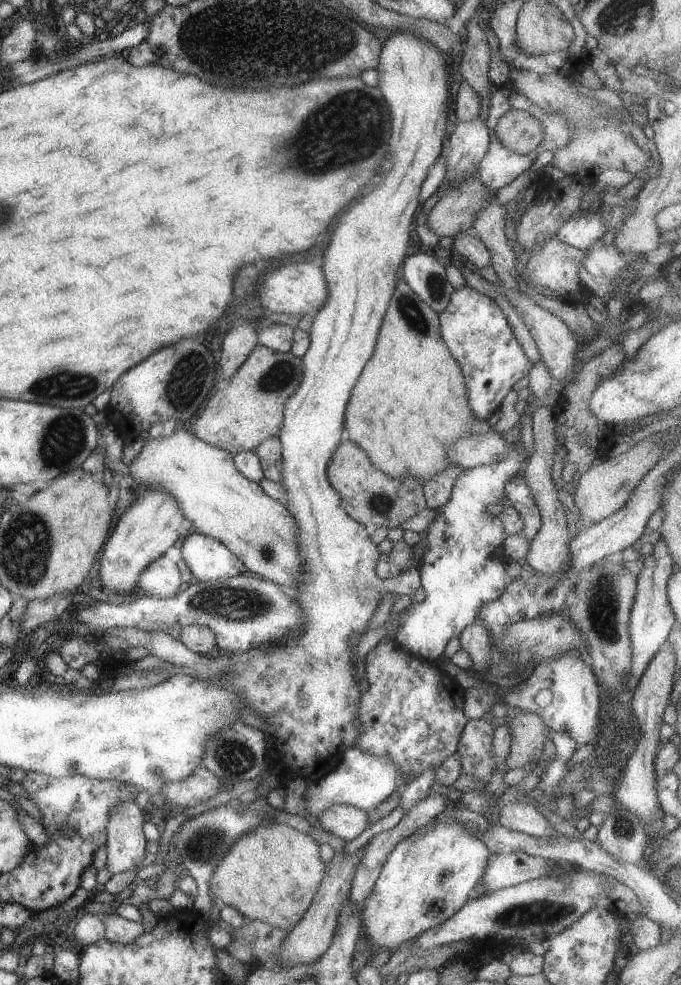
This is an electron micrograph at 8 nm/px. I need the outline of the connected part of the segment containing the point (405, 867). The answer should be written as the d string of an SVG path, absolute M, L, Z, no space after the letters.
M436 818L433 823L404 838L384 860L374 890L366 898L362 908L361 922L368 934L369 953L389 951L394 954L406 942L414 942L426 930L440 926L457 914L473 897L490 857L488 846L460 822L442 822L440 818Z

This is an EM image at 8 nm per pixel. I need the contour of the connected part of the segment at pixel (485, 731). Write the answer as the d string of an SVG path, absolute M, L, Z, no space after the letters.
M490 717L470 720L466 724L457 749L462 764L461 774L472 774L485 784L488 783L488 778L494 770L492 740L495 728Z

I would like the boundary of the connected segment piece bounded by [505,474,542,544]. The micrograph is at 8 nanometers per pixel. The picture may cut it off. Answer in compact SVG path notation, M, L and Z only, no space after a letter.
M523 474L514 476L512 480L506 482L505 496L509 504L517 510L522 520L524 520L524 528L522 528L519 535L530 544L536 538L536 534L541 528L542 520L538 506L534 502L532 490L530 490L528 482L524 480Z

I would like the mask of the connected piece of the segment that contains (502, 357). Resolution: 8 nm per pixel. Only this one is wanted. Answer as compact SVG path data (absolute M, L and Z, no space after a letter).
M467 285L454 288L448 306L438 316L440 335L465 377L472 414L476 420L488 420L492 412L500 411L503 399L514 384L529 375L533 364L516 339L502 309L488 294L480 294Z

